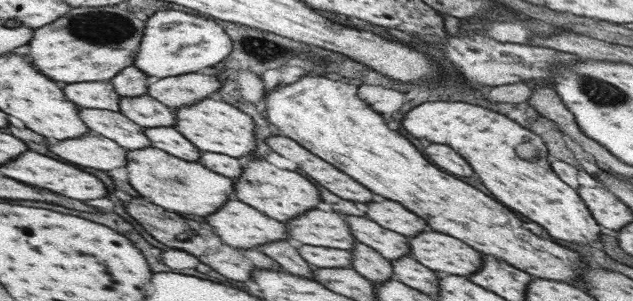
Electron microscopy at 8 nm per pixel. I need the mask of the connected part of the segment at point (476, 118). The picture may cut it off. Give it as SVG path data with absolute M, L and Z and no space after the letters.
M428 102L410 110L402 120L402 126L416 138L426 138L430 142L448 144L454 148L462 158L466 158L498 202L540 224L552 238L576 244L600 240L602 227L592 218L576 190L564 184L552 172L546 156L538 156L534 162L530 162L516 154L516 146L520 142L530 142L532 146L540 148L542 140L510 118L472 104Z

